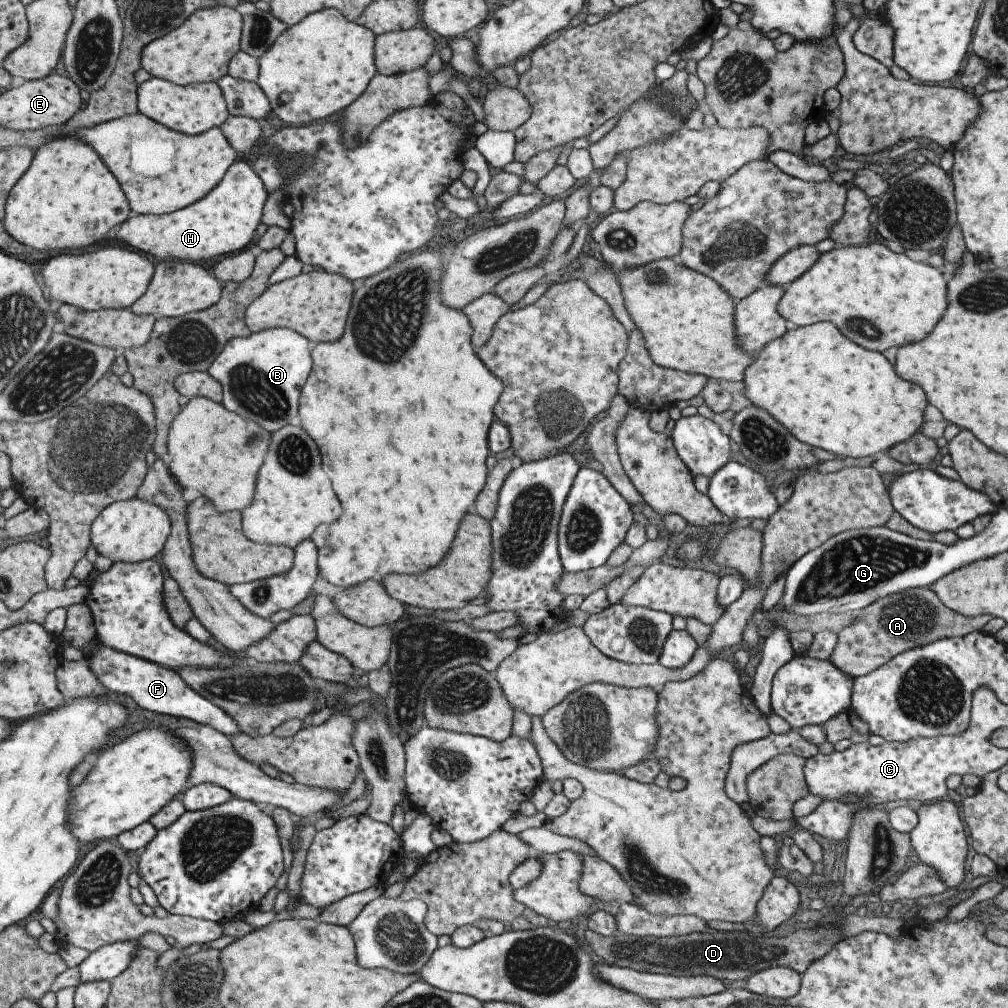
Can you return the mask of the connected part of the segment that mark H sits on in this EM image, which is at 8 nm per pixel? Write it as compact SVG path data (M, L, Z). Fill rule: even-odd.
M233 161L233 164L230 164L225 171L223 178L202 199L183 207L183 210L171 212L171 214L133 214L117 225L115 238L119 242L125 242L127 246L131 246L135 250L141 250L145 256L151 254L153 258L159 258L162 261L173 259L194 263L213 260L213 258L223 256L223 254L239 252L253 240L253 234L255 234L257 224L260 223L262 206L267 196L262 180L255 174L252 167L243 161Z

